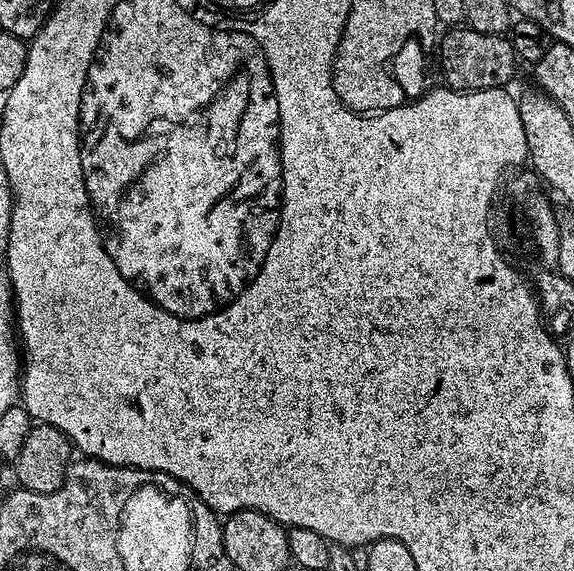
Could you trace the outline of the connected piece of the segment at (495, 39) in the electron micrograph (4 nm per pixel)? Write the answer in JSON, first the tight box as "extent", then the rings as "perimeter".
{"extent":[441,28,519,92],"perimeter":[[[449,28],[445,32],[441,42],[441,74],[448,89],[462,92],[500,90],[510,85],[508,82],[519,67],[519,59],[506,35],[475,32],[468,28]]]}

